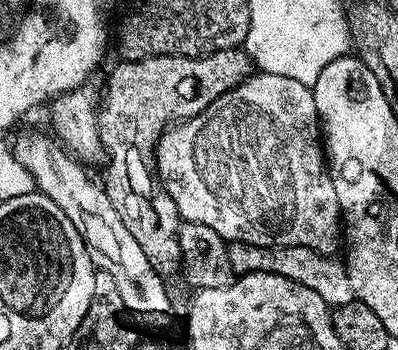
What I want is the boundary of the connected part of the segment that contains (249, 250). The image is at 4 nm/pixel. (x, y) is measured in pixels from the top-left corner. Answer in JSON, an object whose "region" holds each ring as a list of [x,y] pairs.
{"region":[[[229,243],[228,257],[232,263],[232,271],[236,274],[246,272],[273,272],[279,276],[290,278],[294,282],[302,282],[302,286],[310,286],[310,290],[318,290],[322,298],[330,306],[348,304],[354,298],[347,267],[334,260],[331,255],[324,255],[307,248],[305,252],[292,252],[289,248],[259,248],[256,245]]]}

